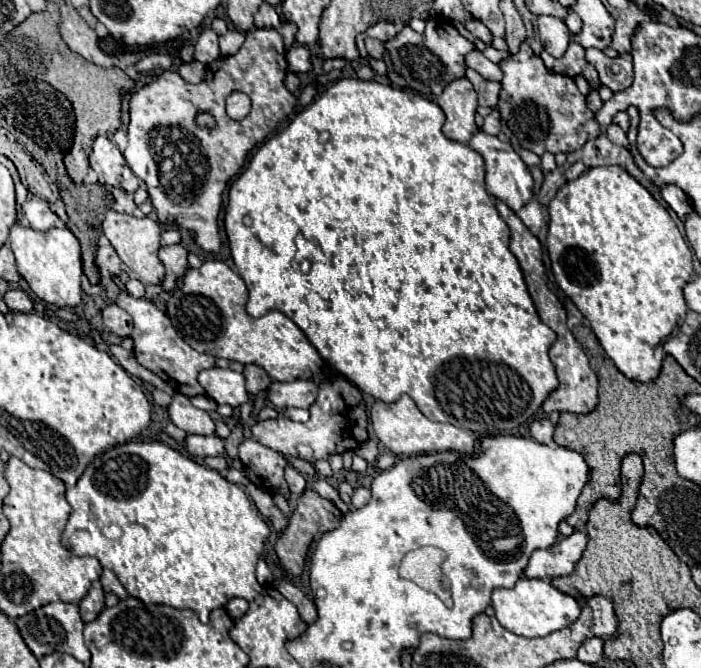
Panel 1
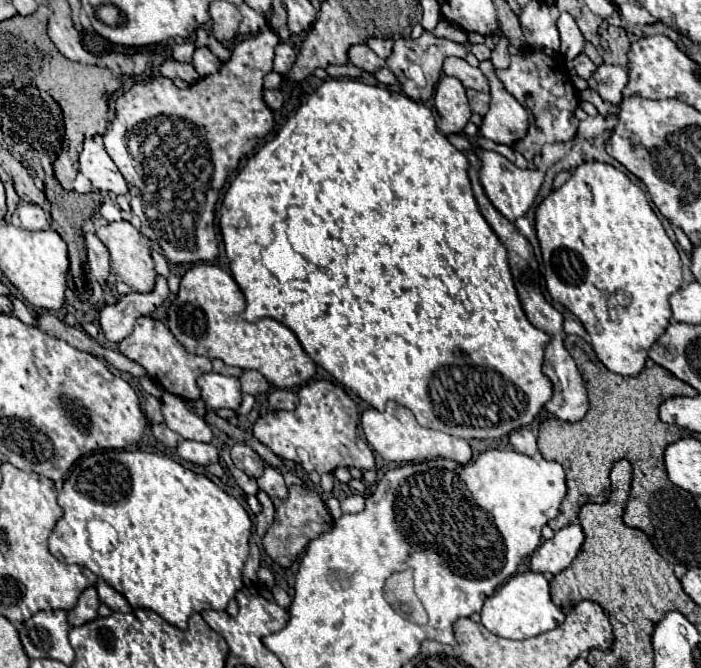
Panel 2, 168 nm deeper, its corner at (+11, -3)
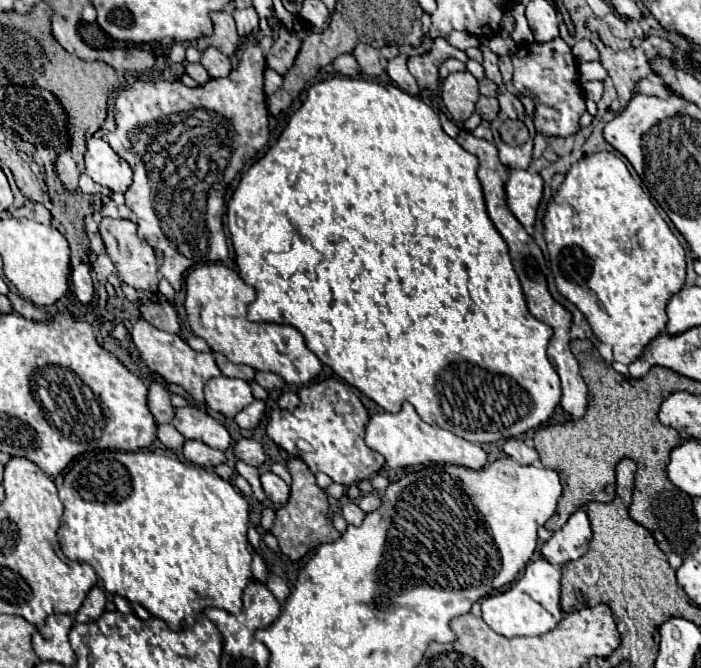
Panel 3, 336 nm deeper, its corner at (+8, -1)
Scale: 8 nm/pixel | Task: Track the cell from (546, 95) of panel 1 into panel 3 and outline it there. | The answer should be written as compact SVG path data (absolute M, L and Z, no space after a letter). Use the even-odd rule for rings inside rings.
M557 37L551 43L531 43L513 55L513 85L519 93L535 99L535 129L545 137L567 137L579 131L579 117L585 111L575 57L567 43Z

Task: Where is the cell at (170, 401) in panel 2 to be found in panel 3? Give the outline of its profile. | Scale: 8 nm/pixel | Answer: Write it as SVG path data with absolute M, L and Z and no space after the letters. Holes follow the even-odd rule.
M195 407L177 409L173 427L185 439L197 439L209 447L219 449L219 451L225 451L231 443L231 435L229 435L227 427L221 421L217 421L213 415L199 411Z

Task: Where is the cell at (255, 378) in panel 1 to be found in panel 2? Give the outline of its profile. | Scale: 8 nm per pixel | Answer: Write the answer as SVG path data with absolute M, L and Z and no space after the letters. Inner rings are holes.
M244 371L240 383L242 383L242 393L250 393L250 395L268 393L272 389L270 383L258 371Z

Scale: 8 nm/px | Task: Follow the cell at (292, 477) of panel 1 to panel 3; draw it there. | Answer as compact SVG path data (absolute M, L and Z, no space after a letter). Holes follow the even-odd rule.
M265 471L261 475L261 487L267 495L267 499L271 499L275 505L285 505L289 499L289 485L279 479L277 475L273 475L271 471Z

